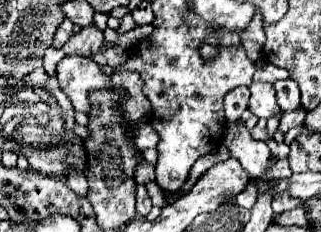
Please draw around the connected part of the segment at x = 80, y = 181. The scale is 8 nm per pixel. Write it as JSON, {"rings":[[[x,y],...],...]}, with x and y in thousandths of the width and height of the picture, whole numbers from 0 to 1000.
{"rings":[[[218,737],[218,754],[206,763],[206,797],[243,841],[243,849],[268,849],[274,841],[274,772],[262,754],[243,754],[237,737]]]}

